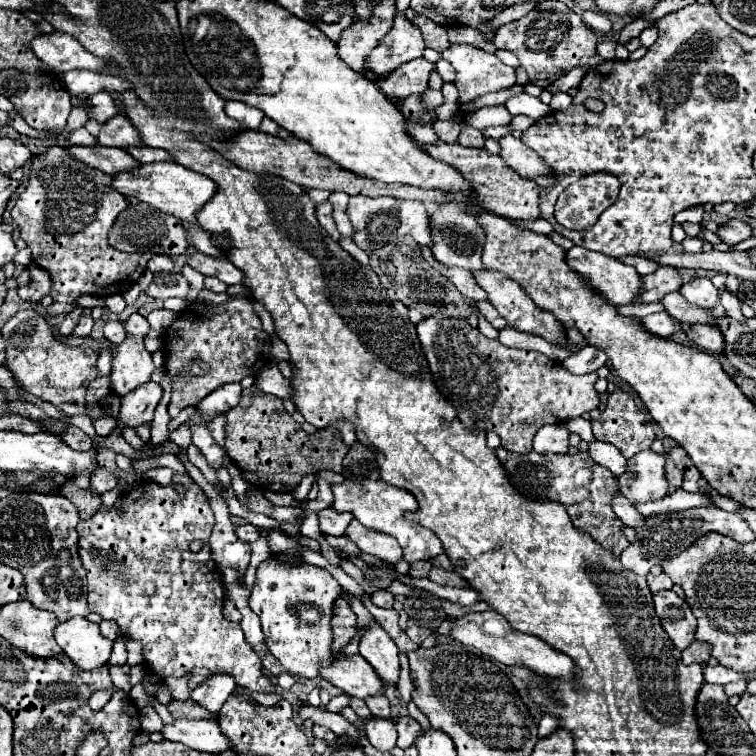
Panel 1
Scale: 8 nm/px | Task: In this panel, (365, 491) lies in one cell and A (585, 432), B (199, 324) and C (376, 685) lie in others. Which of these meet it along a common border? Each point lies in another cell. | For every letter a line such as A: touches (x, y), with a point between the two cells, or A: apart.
A: apart
B: apart
C: apart

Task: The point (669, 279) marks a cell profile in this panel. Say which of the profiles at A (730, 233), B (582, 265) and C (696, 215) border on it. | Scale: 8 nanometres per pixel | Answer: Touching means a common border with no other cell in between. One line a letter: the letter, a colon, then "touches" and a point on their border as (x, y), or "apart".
A: apart
B: touches (640, 290)
C: apart

